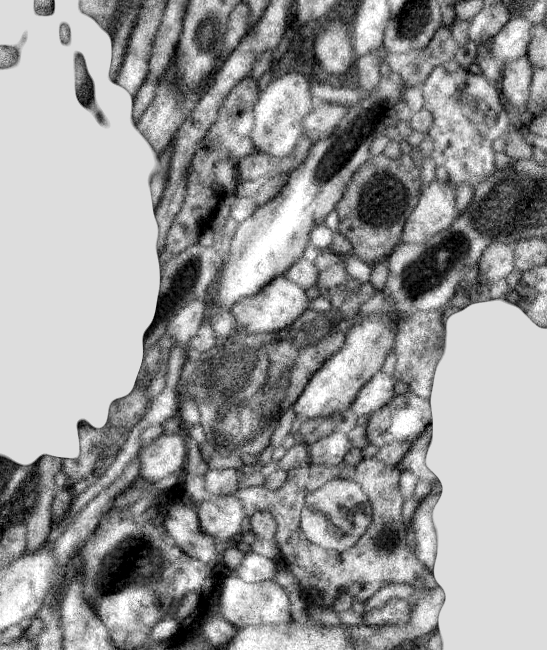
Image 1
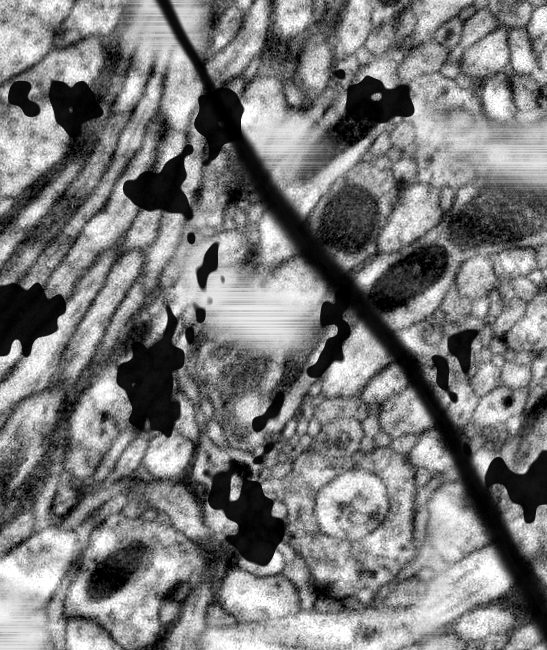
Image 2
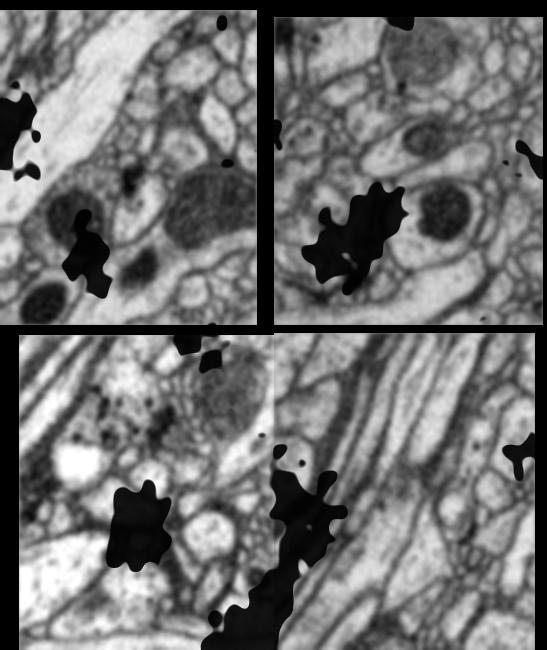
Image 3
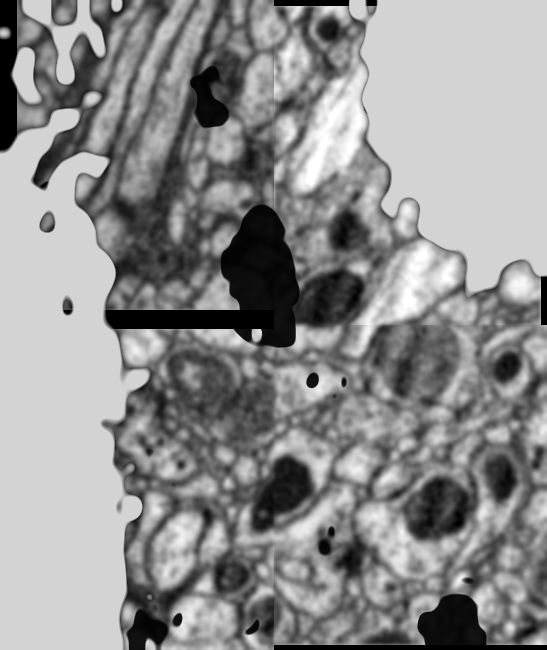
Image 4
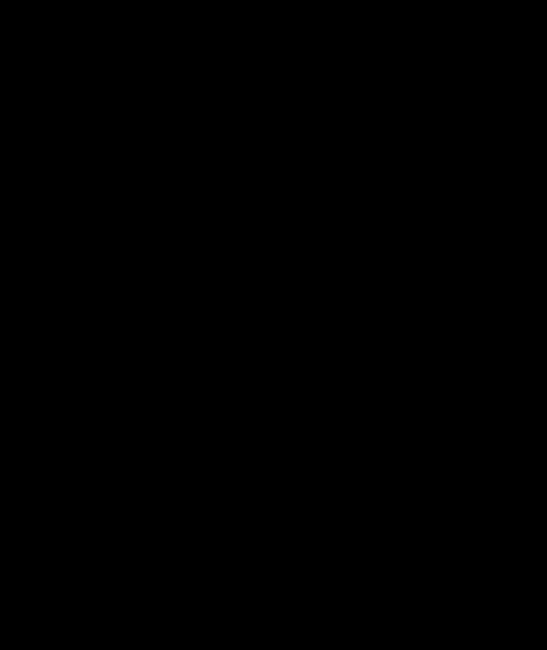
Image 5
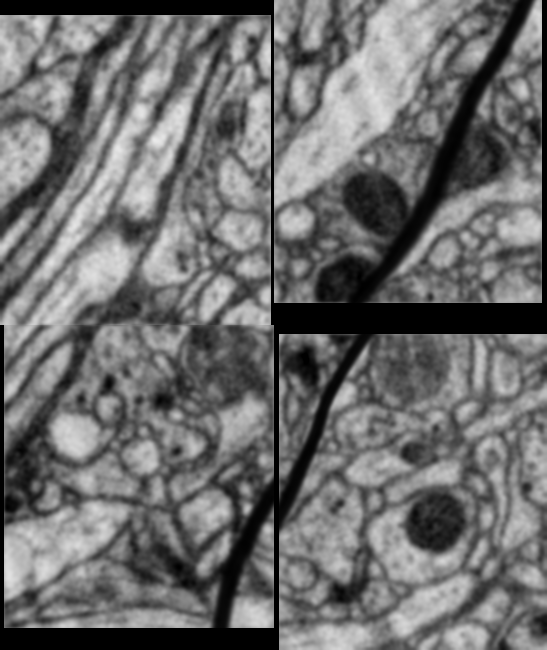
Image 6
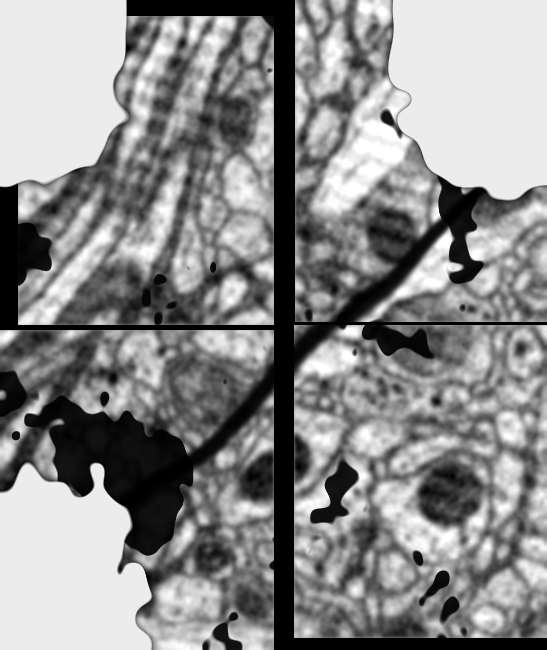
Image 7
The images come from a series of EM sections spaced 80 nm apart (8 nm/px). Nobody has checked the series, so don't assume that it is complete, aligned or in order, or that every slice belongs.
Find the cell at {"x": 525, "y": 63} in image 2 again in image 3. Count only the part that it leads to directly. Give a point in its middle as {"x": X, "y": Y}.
{"x": 228, "y": 41}

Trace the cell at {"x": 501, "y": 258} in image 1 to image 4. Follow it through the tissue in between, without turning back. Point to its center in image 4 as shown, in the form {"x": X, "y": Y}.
{"x": 461, "y": 309}

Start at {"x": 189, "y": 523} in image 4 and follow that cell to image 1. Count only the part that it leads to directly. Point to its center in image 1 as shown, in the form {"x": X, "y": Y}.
{"x": 220, "y": 517}

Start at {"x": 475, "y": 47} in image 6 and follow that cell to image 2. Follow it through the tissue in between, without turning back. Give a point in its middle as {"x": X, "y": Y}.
{"x": 490, "y": 57}

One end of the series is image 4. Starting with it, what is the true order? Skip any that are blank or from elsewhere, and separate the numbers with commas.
4, 7, 6, 3, 2, 1

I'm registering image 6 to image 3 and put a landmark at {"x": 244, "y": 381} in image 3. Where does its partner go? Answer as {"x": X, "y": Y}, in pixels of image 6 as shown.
{"x": 248, "y": 357}

